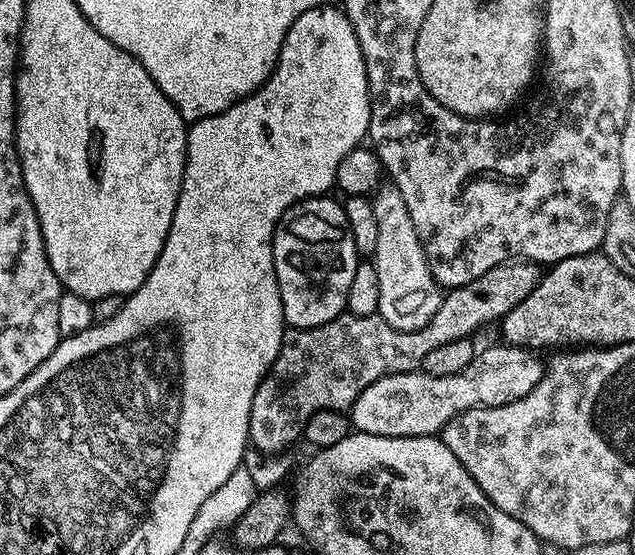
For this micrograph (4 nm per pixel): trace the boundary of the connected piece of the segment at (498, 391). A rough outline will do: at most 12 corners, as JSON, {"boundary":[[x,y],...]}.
{"boundary":[[488,346],[454,376],[374,380],[353,431],[436,436],[479,406],[526,396],[545,359]]}

